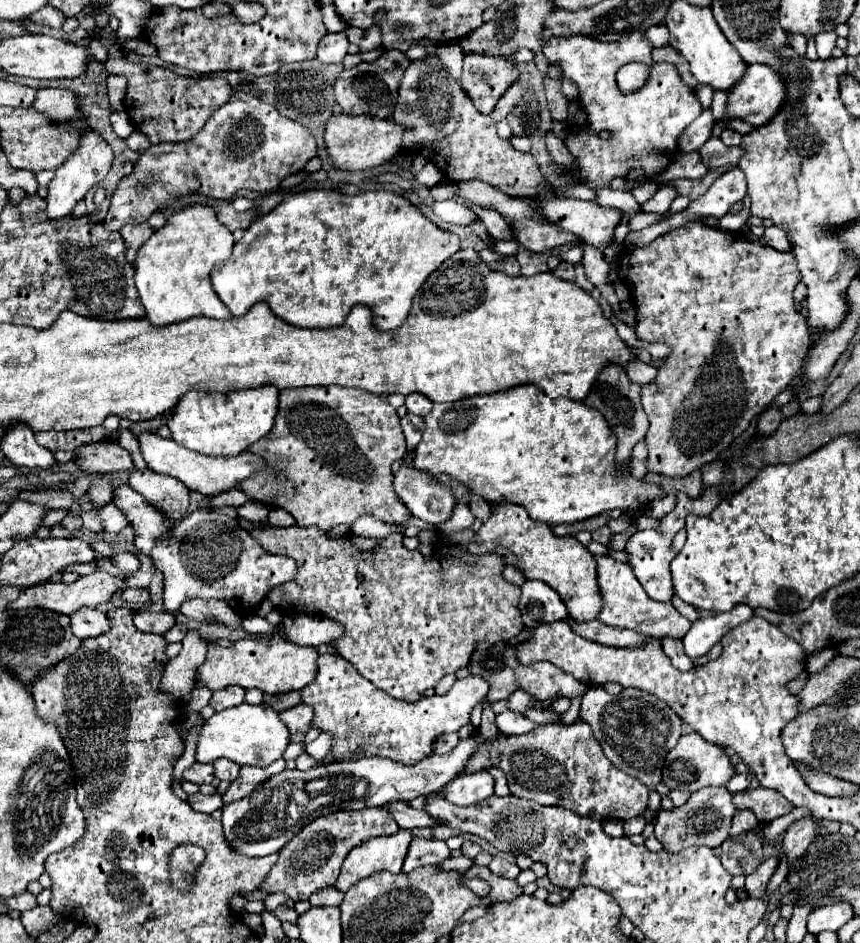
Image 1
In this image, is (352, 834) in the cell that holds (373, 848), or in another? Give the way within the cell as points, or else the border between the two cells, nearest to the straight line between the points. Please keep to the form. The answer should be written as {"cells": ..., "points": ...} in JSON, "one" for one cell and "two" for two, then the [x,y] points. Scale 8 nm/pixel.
{"cells":"two","points":[[334,886],[344,859],[350,854],[350,851],[354,850],[354,847],[371,838],[395,835],[401,828]]}

